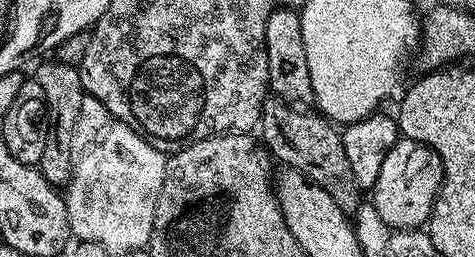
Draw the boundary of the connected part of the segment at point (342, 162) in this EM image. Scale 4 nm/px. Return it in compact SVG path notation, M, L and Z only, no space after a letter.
M267 95L262 103L261 143L277 163L279 160L282 166L289 166L307 176L313 184L320 186L320 190L328 190L328 194L332 194L332 202L336 202L342 212L357 212L358 205L363 203L364 192L352 174L352 162L348 162L348 153L344 151L341 131L317 111L301 112L298 108L301 107L280 96Z

